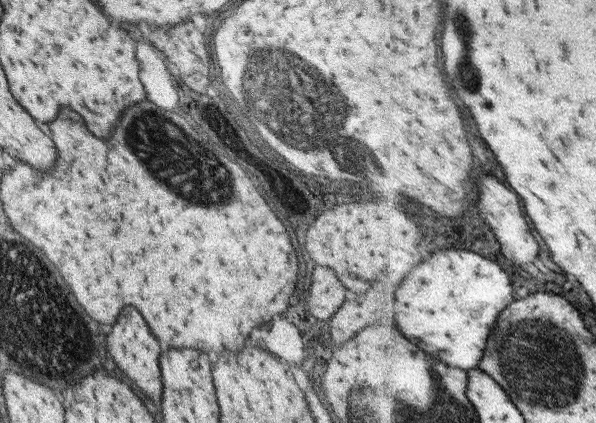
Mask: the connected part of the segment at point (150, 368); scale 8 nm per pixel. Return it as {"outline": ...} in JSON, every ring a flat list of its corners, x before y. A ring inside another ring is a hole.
{"outline":[[124,307,112,333,108,335,108,351,114,359,114,363,120,367,124,375,140,389,144,395,158,405,162,397,162,383,160,383,160,369,158,369,158,359,160,359,160,345,154,341,154,335,150,333,146,321,134,307]]}

